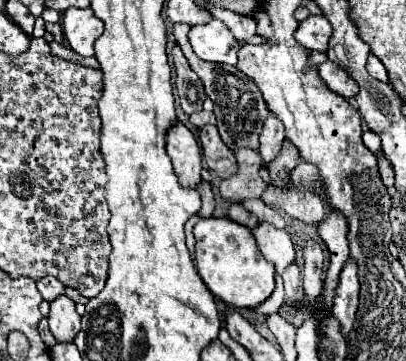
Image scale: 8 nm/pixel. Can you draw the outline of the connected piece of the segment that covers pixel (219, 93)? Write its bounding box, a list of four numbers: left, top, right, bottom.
[175,24,267,148]

